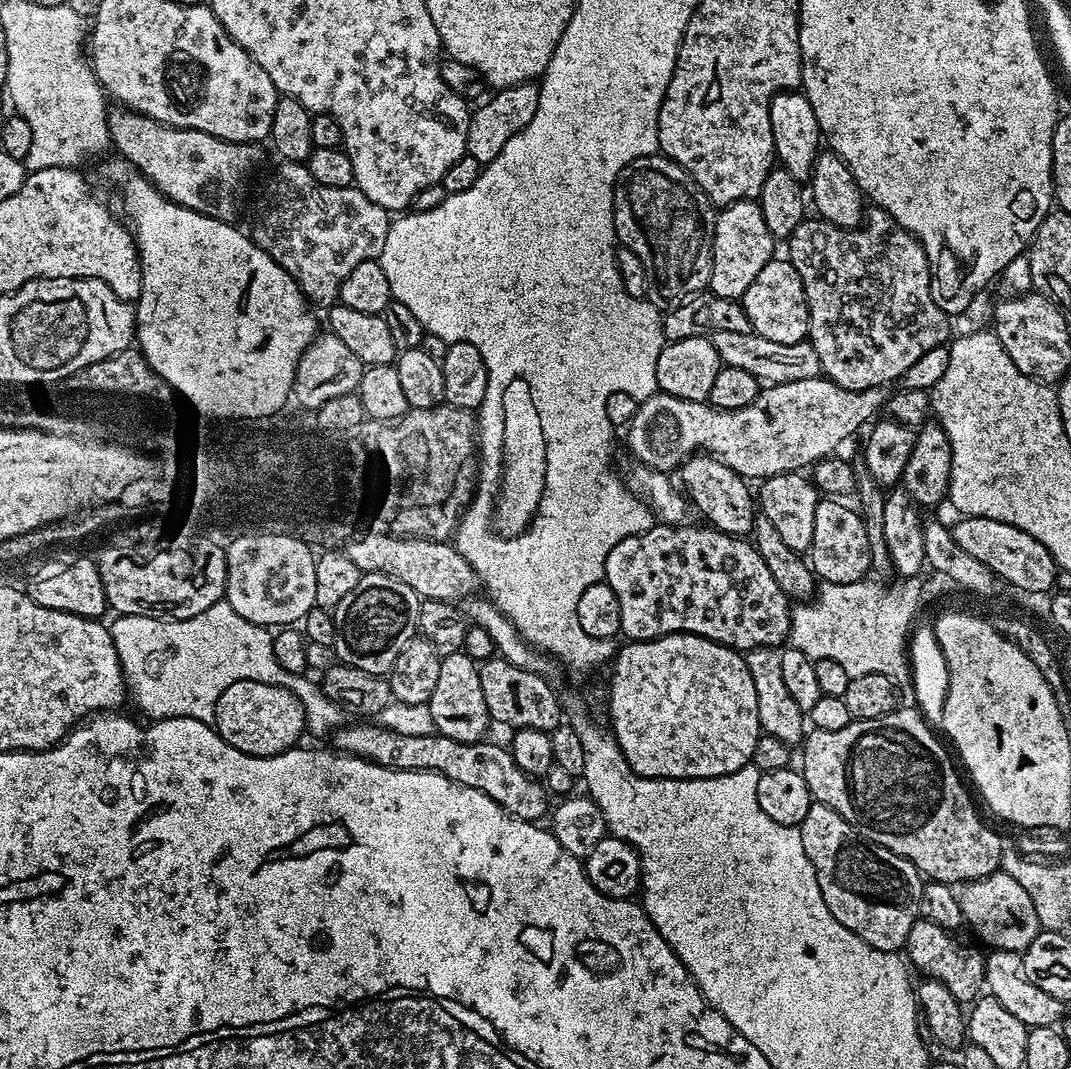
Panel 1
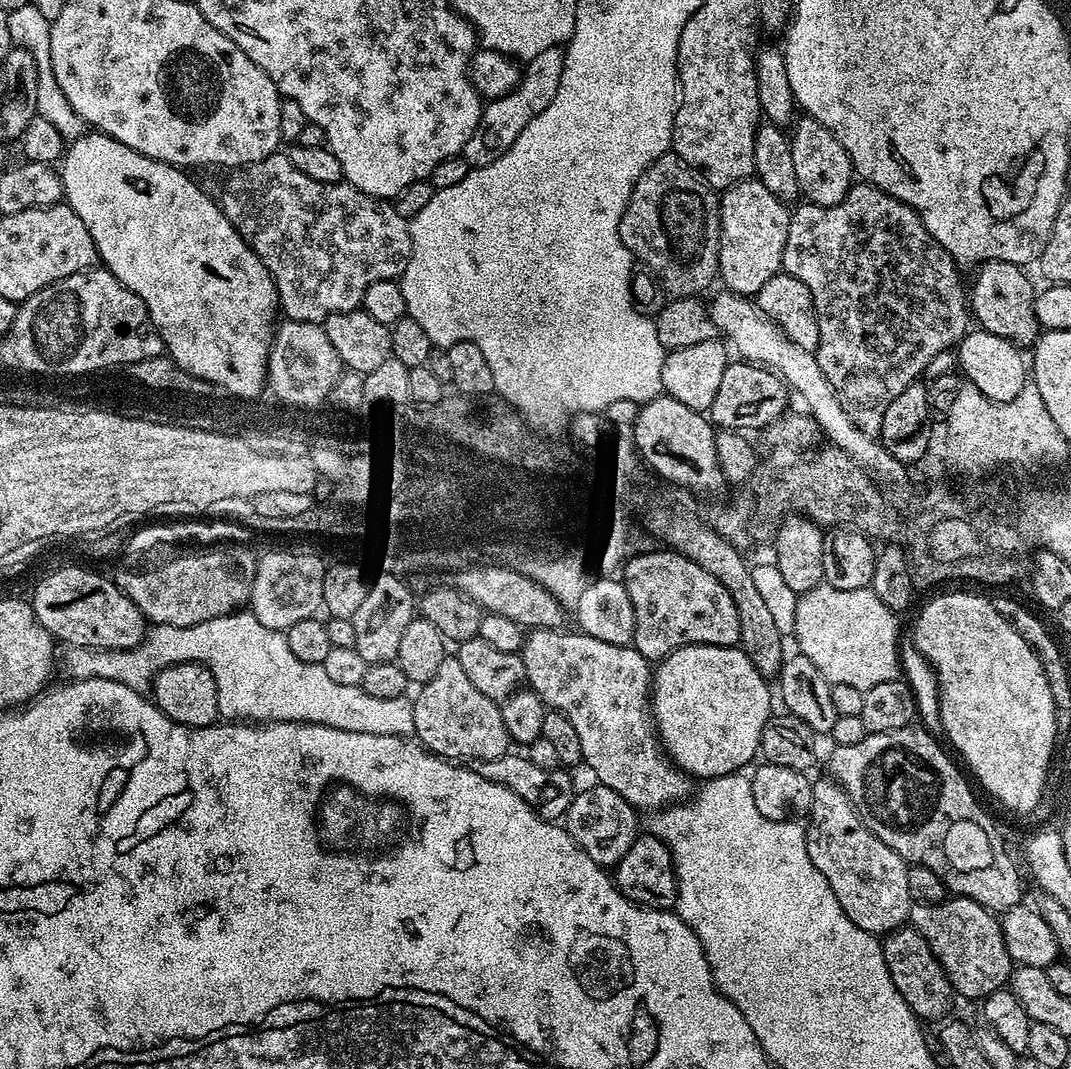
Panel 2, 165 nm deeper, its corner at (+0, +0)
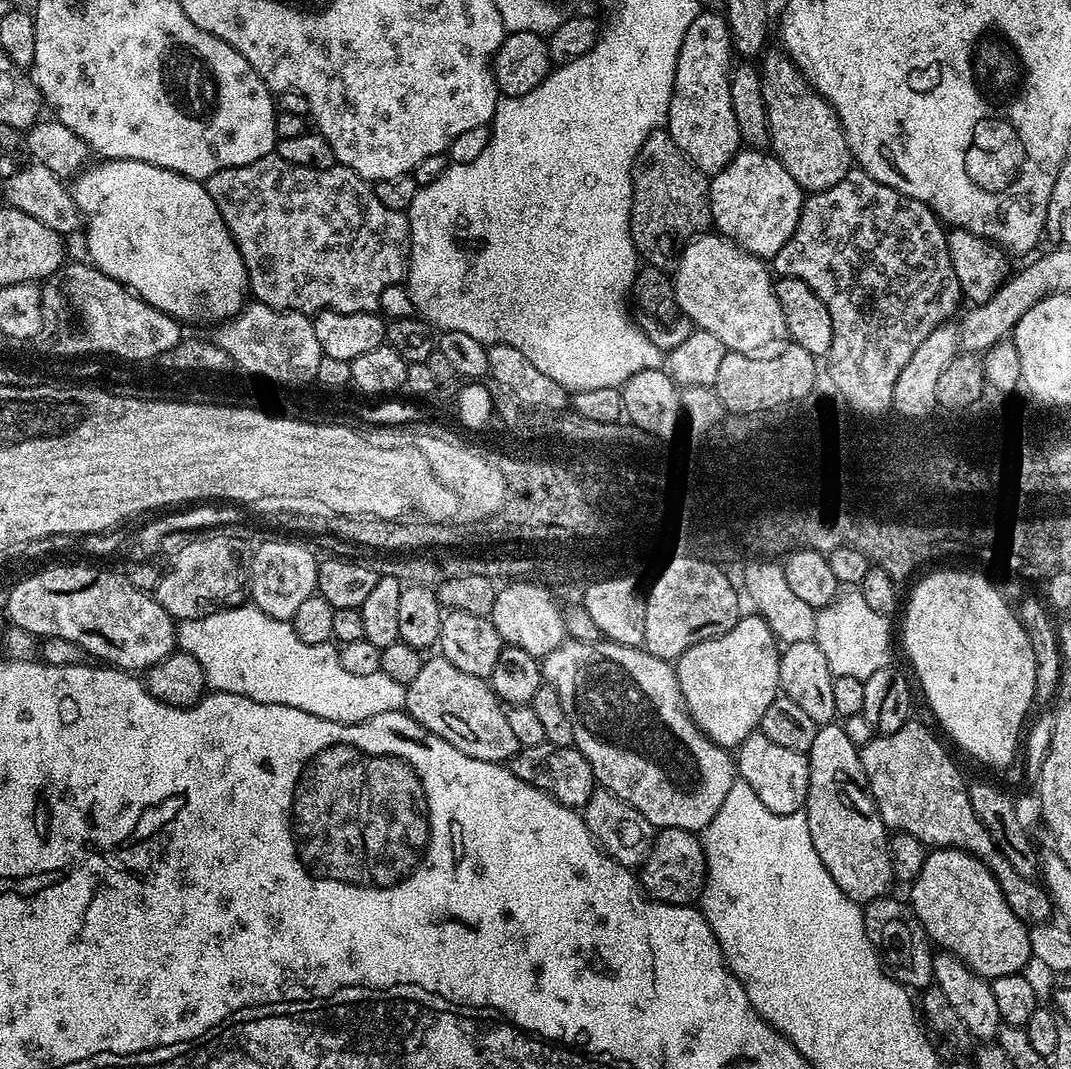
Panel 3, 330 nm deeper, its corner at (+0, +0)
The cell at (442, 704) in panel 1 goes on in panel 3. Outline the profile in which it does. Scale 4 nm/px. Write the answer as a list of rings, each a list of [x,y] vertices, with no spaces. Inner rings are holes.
[[[425,659],[418,670],[418,678],[414,678],[414,682],[406,685],[408,693],[404,707],[407,715],[412,715],[430,735],[437,736],[437,741],[448,744],[470,758],[491,764],[511,761],[521,751],[521,747],[518,738],[514,738],[514,730],[508,721],[508,712],[502,707],[496,693],[481,677],[462,674],[462,670],[458,670],[458,666],[454,666],[448,660],[435,659]]]

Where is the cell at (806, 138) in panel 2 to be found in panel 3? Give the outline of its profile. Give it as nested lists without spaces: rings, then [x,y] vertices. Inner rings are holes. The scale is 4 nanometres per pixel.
[[[770,52],[759,61],[758,71],[762,98],[768,111],[771,155],[782,162],[790,178],[794,178],[805,193],[824,192],[842,182],[854,164],[840,119],[836,117],[836,111],[818,95],[812,83],[801,74],[800,67],[789,58],[787,52]]]

